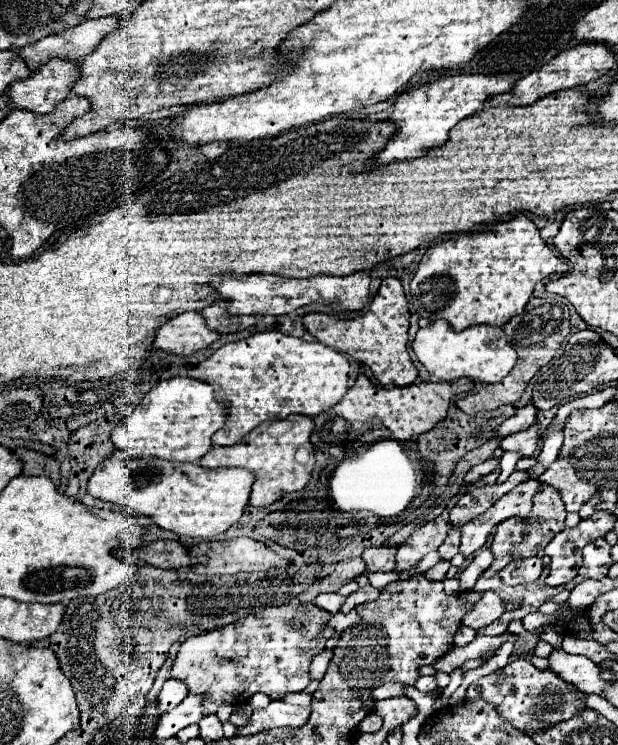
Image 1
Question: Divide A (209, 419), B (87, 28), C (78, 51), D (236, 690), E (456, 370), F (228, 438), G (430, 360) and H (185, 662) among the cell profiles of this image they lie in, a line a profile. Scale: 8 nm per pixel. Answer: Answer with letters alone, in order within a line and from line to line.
A
B C
D H
E G
F

